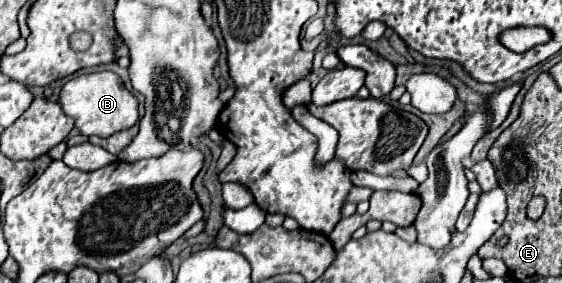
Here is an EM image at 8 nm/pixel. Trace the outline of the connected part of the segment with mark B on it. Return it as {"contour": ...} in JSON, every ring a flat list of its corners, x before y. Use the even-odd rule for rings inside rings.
{"contour":[[98,71,70,79,60,91,60,105,66,115,76,119,76,129,86,137,110,137,116,131,136,125,140,119,138,99,124,87,122,79,112,71]]}

